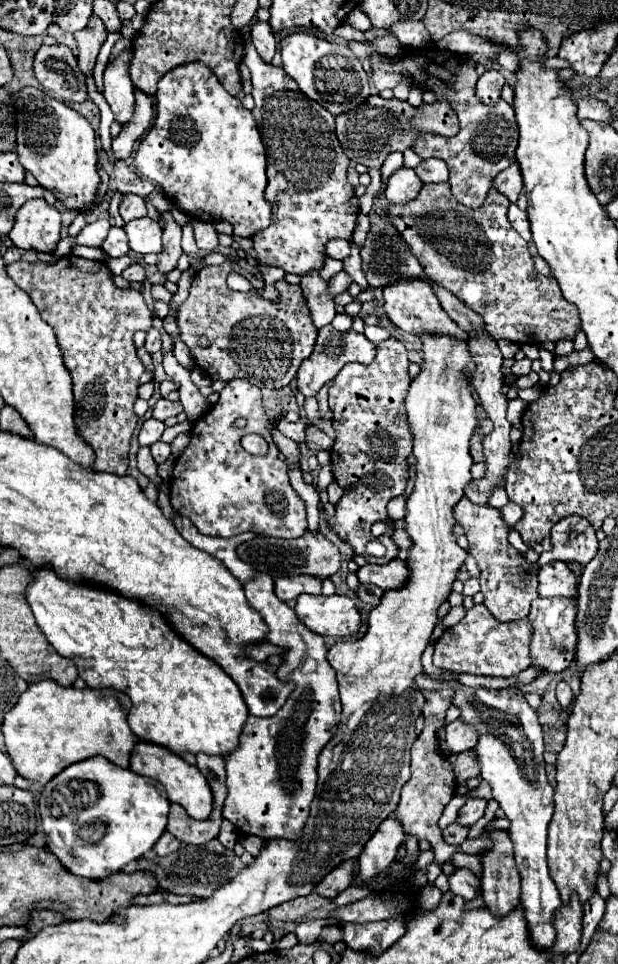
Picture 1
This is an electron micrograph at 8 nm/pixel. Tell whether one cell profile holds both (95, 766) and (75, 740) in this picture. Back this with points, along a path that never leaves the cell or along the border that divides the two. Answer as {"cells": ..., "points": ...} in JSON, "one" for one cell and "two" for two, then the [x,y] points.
{"cells":"two","points":[[40,788],[46,786],[66,767],[79,763],[84,759],[90,759],[90,757],[106,757],[108,761],[111,761],[118,767],[129,768]]}

